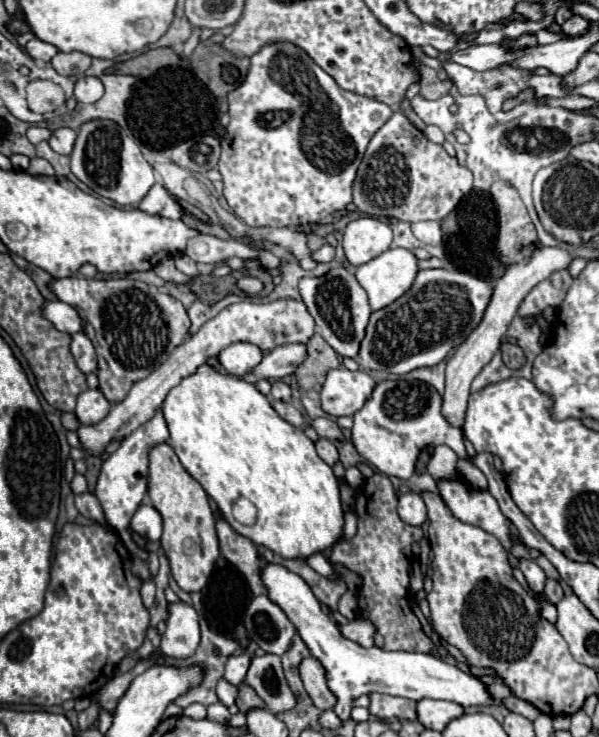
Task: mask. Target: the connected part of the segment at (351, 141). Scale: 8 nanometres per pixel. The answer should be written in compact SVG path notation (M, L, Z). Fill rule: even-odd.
M281 42L281 44L273 44L273 46L265 46L265 50L259 50L253 58L251 58L251 68L247 78L243 80L243 84L233 90L229 96L229 124L225 128L225 136L221 140L221 160L219 160L219 172L223 176L223 194L227 204L231 206L231 210L247 224L247 226L271 226L271 228L295 228L295 226L307 226L307 224L315 224L321 222L323 218L331 216L333 212L343 210L349 202L351 202L351 186L355 180L355 172L357 166L365 154L365 148L371 140L371 136L389 120L389 116L393 114L393 110L383 104L377 102L373 98L365 98L359 94L349 94L345 90L341 90L337 86L337 82L323 72L301 48L289 44L289 42Z

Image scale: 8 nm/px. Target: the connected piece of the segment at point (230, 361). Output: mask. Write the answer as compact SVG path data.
M235 342L235 344L229 344L227 348L223 348L217 358L227 374L237 376L237 374L245 374L253 366L257 366L257 362L261 362L261 358L263 358L263 352L251 342Z

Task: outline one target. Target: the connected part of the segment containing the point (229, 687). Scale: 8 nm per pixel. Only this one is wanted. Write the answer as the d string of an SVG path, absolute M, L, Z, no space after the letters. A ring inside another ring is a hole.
M221 680L221 682L217 684L217 696L219 696L219 700L221 700L225 706L233 706L237 694L239 694L239 688L233 686L233 684L229 684L227 680Z

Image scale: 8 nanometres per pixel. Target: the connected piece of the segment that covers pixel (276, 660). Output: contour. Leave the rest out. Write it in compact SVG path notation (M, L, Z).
M265 654L261 658L255 656L243 682L257 692L257 696L267 704L267 708L273 714L293 708L295 698L285 682L279 656L275 654Z

